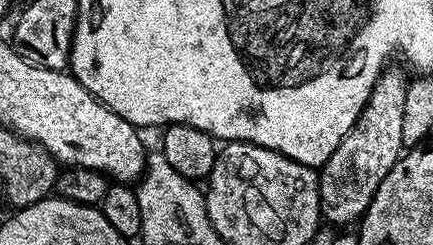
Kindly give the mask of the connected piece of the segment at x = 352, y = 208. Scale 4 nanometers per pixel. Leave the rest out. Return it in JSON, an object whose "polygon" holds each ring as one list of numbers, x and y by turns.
{"polygon":[[390,66,382,71,355,125,339,141,339,149,319,168,319,186,321,188,321,213,326,224,356,224,375,197,375,189,391,173,391,169,401,158,405,142,403,141,403,109,407,105,407,89,410,80,399,68]]}

